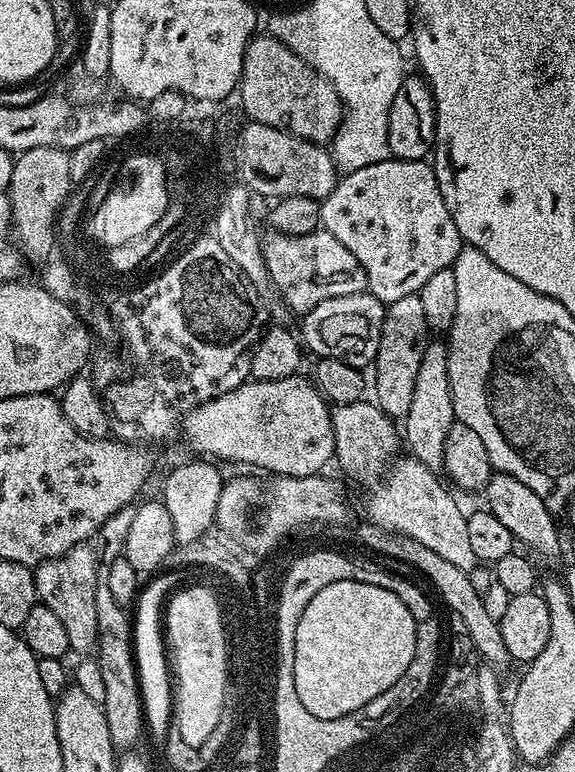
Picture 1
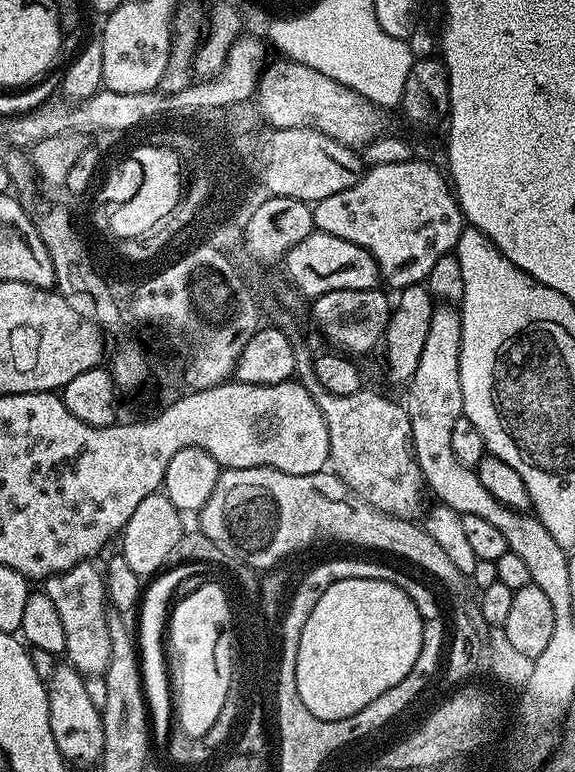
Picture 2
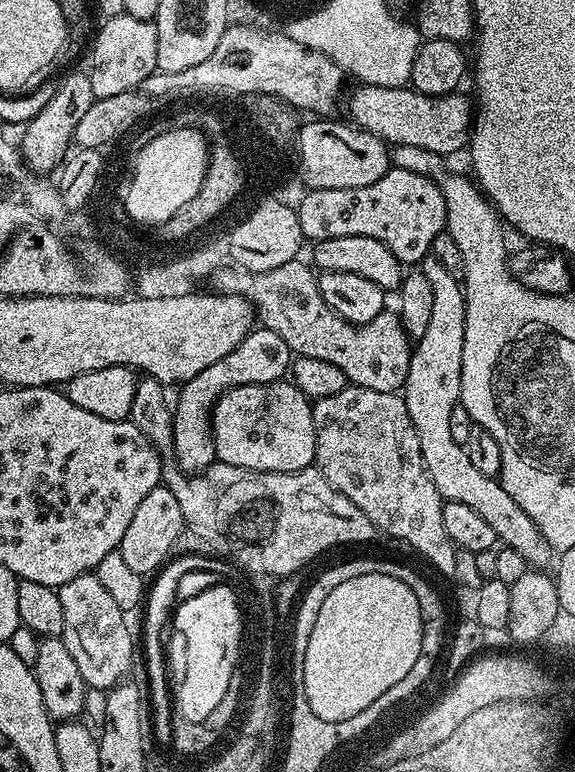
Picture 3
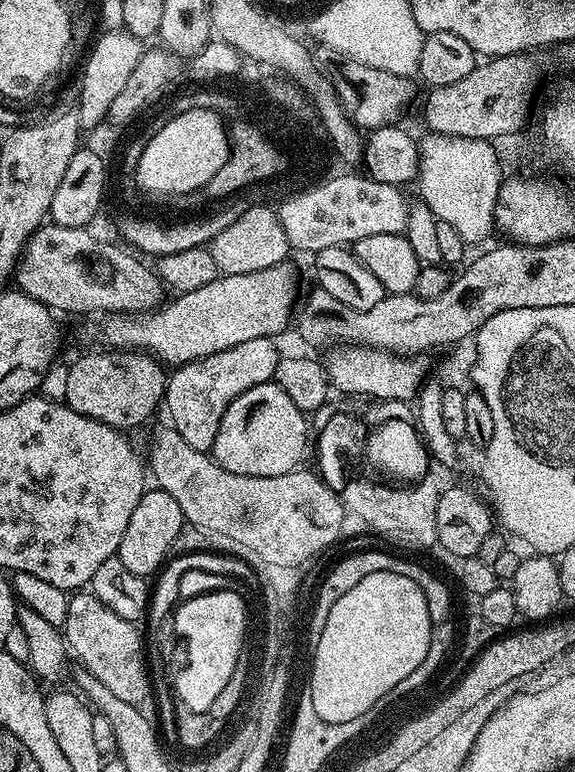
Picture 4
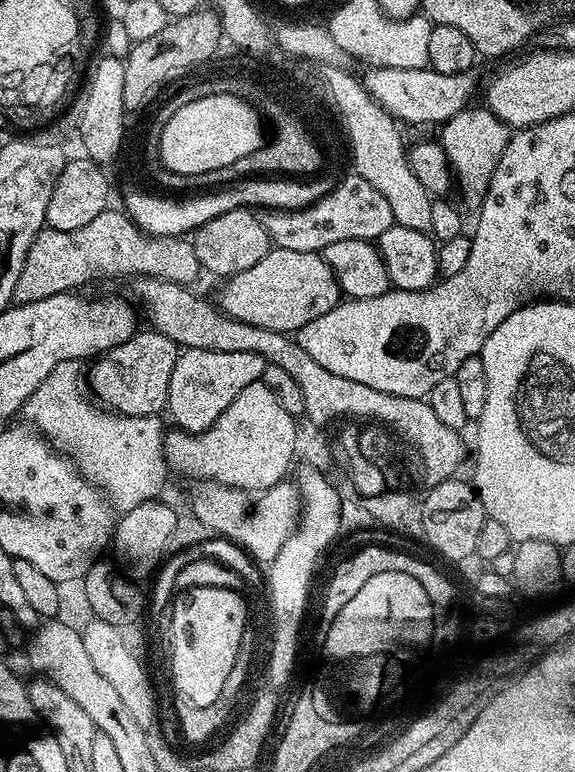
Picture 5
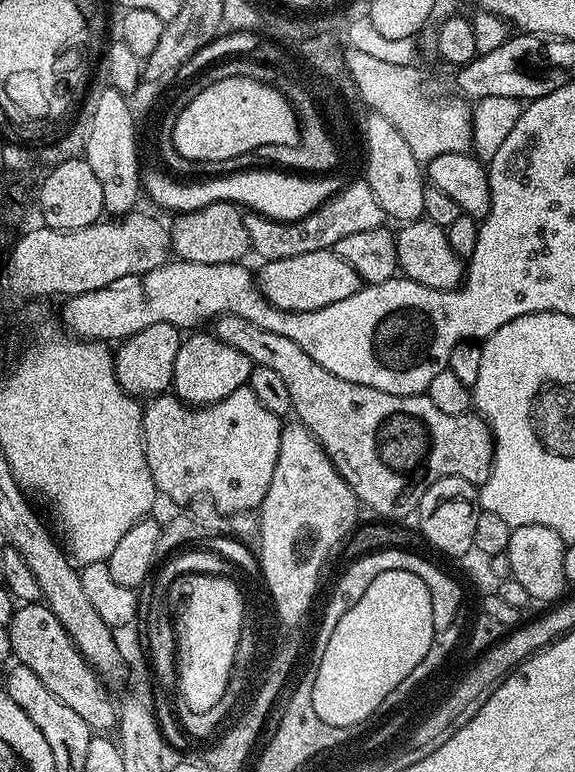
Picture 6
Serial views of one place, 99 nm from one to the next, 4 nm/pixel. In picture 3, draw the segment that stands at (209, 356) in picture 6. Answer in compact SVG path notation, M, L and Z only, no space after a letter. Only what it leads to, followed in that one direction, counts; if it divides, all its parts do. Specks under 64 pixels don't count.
M260 326L249 332L246 338L242 338L242 342L238 342L238 346L234 346L234 350L230 350L230 354L226 354L226 358L218 358L218 362L206 366L206 370L198 370L198 374L194 374L194 378L185 380L183 384L179 385L177 392L180 393L174 396L172 414L172 452L174 457L176 456L175 467L185 474L195 474L205 472L211 464L217 463L216 438L212 434L212 410L216 403L235 388L283 381L289 375L293 359L294 353L290 350L290 346L286 346L286 342L282 338L278 338L278 334L274 334L274 330Z

